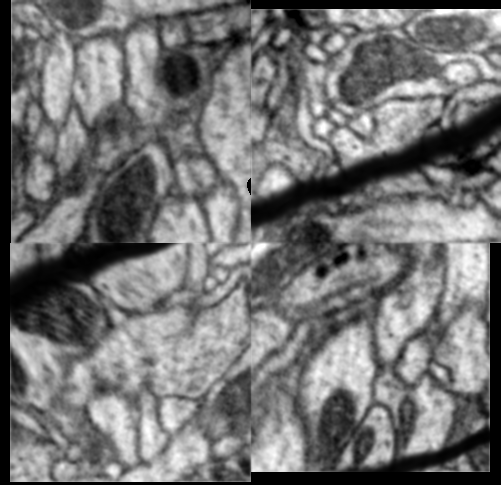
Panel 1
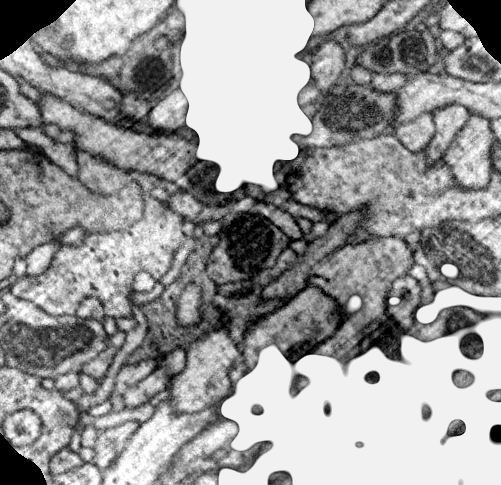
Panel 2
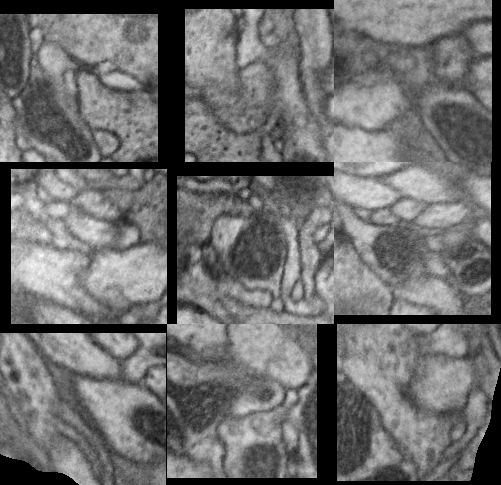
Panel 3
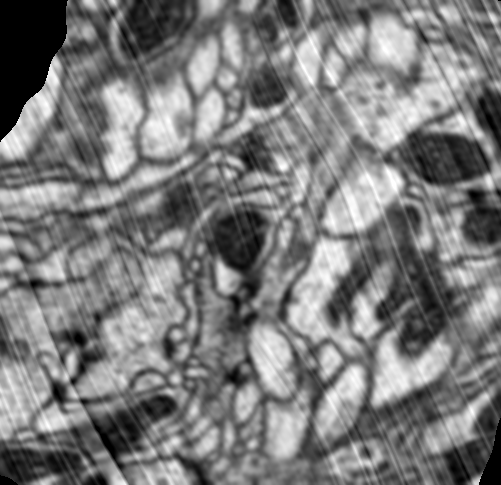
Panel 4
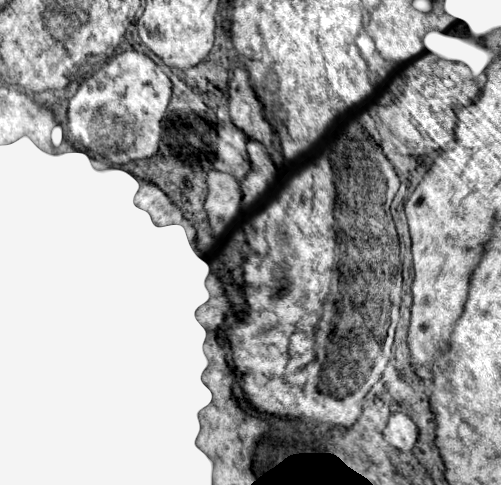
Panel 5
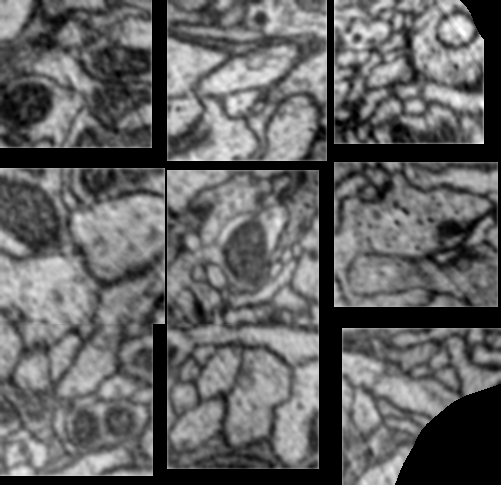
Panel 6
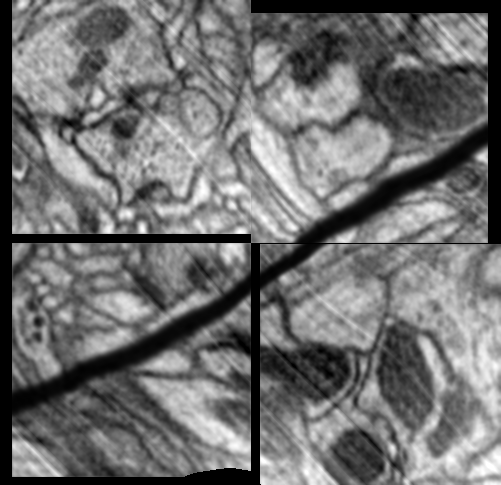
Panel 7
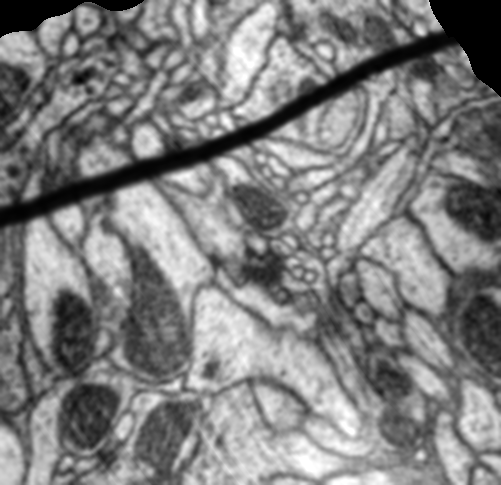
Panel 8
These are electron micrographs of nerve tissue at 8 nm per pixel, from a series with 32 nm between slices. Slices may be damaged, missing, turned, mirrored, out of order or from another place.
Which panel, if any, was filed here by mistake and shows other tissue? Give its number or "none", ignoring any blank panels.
5

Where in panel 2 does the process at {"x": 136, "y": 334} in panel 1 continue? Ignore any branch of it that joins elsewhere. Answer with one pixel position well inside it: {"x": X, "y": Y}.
{"x": 401, "y": 191}

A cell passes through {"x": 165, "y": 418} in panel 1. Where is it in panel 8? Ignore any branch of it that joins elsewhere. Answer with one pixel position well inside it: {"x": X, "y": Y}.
{"x": 331, "y": 440}

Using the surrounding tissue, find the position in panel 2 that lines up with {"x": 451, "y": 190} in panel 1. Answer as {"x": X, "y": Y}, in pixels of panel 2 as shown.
{"x": 61, "y": 146}

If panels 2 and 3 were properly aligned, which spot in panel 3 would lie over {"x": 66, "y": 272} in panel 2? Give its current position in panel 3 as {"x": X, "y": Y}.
{"x": 124, "y": 107}

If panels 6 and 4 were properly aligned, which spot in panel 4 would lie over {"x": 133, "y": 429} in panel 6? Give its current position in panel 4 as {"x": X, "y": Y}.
{"x": 251, "y": 32}

